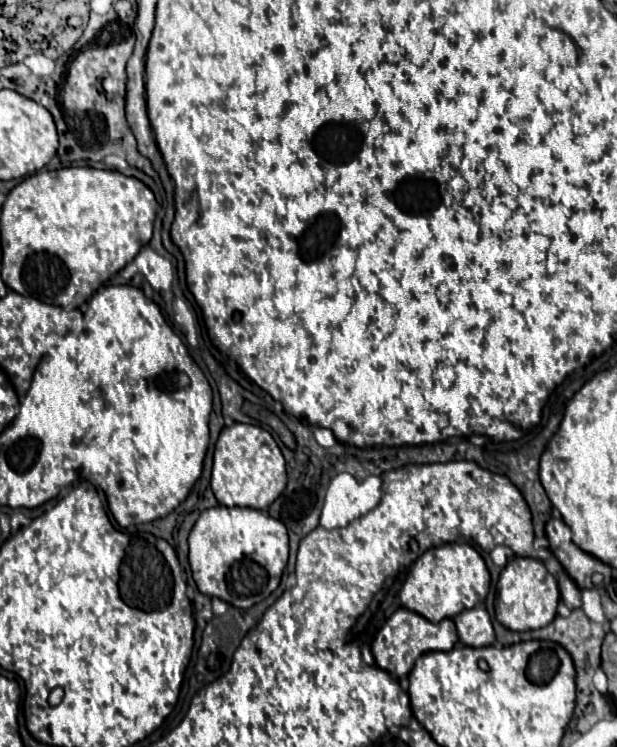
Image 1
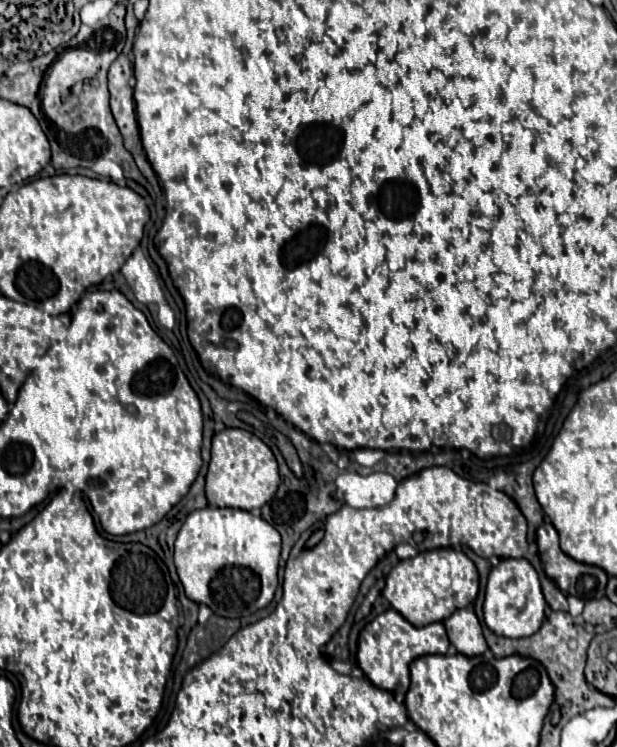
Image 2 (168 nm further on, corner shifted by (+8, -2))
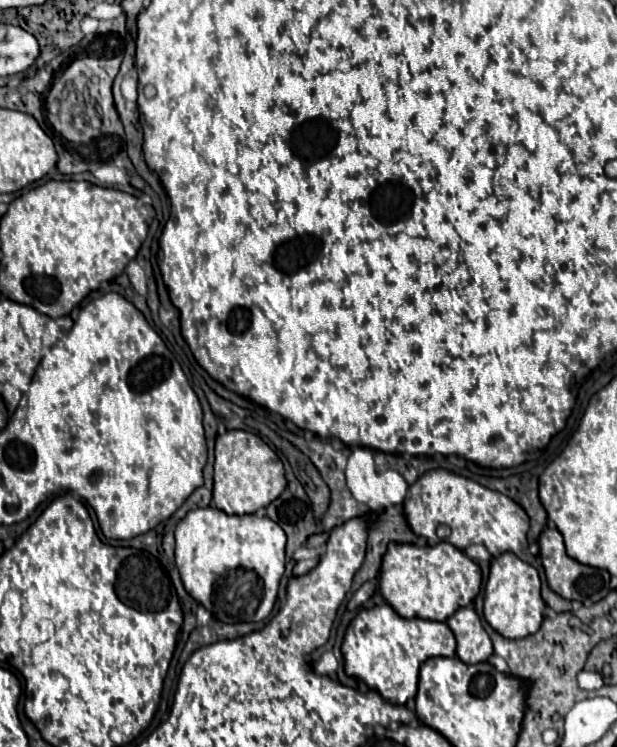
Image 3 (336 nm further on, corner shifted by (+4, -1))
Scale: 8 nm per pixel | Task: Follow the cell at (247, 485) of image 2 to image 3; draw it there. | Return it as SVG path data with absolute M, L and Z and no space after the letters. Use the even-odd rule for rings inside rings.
M226 431L216 437L214 463L214 503L218 509L234 515L256 513L272 503L286 487L284 465L280 457L254 433Z

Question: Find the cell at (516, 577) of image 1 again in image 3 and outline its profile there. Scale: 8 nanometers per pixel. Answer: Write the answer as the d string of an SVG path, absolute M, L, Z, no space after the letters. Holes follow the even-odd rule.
M502 553L492 561L490 577L484 593L484 617L494 631L508 639L522 639L530 633L536 633L544 621L546 603L540 595L540 577L538 571L518 559L514 553Z

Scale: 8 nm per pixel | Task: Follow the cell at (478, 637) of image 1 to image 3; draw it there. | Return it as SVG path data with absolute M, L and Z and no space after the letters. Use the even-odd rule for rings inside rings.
M462 607L446 623L458 641L456 655L464 663L482 663L492 655L492 641L474 609Z

